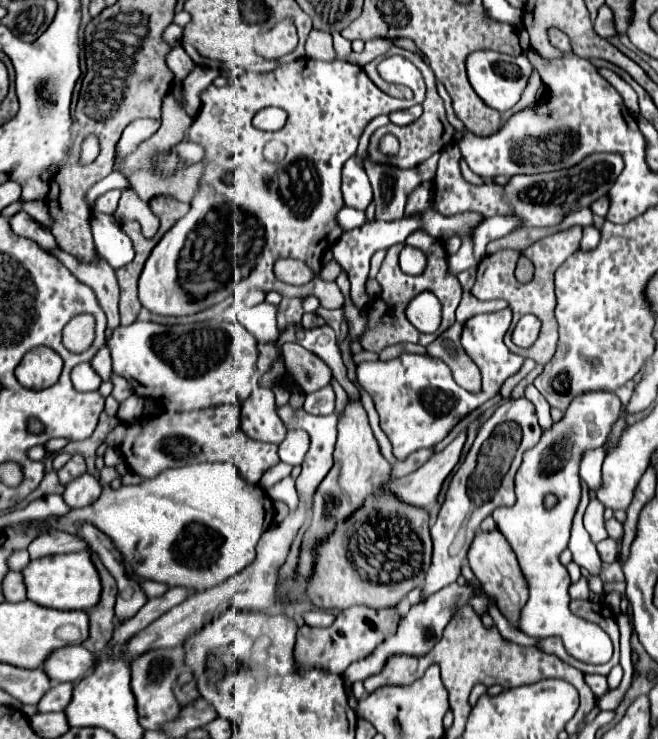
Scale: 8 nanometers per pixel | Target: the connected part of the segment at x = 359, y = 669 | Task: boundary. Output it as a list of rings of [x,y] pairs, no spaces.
[[[449,584],[447,588],[435,592],[435,596],[429,596],[425,602],[411,606],[409,612],[399,618],[399,628],[397,628],[397,632],[391,634],[391,636],[387,636],[387,640],[383,640],[383,644],[379,644],[379,648],[375,648],[375,652],[371,652],[371,656],[367,656],[365,660],[359,660],[359,662],[351,664],[351,666],[343,672],[343,678],[347,676],[345,680],[353,684],[355,680],[365,680],[367,676],[373,676],[375,672],[381,672],[381,670],[383,670],[383,664],[387,664],[387,660],[389,660],[391,656],[403,656],[403,654],[405,654],[405,656],[423,656],[423,654],[431,652],[431,646],[441,640],[441,632],[443,632],[443,628],[447,626],[449,618],[451,618],[463,604],[471,604],[471,606],[477,610],[477,614],[481,614],[481,612],[487,610],[487,602],[489,602],[489,600],[491,600],[491,598],[489,598],[487,594],[483,594],[483,592],[473,596],[473,592],[471,592],[469,586]]]

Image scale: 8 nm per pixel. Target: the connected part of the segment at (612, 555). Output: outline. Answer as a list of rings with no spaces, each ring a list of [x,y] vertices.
[[[607,538],[603,542],[597,544],[597,550],[601,554],[601,560],[603,562],[617,562],[617,554],[619,554],[619,542],[613,540],[613,538]]]

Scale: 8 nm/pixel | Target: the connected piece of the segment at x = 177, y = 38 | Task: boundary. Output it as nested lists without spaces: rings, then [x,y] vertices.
[[[173,22],[171,26],[165,28],[165,32],[163,32],[163,40],[165,40],[171,48],[175,48],[175,46],[181,44],[181,34],[183,34],[183,26],[179,26],[179,24]]]

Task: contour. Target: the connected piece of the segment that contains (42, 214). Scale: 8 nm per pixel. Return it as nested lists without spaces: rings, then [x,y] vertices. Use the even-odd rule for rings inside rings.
[[[25,202],[23,210],[33,216],[33,220],[37,220],[43,226],[49,226],[49,214],[47,214],[47,204],[45,202]]]

